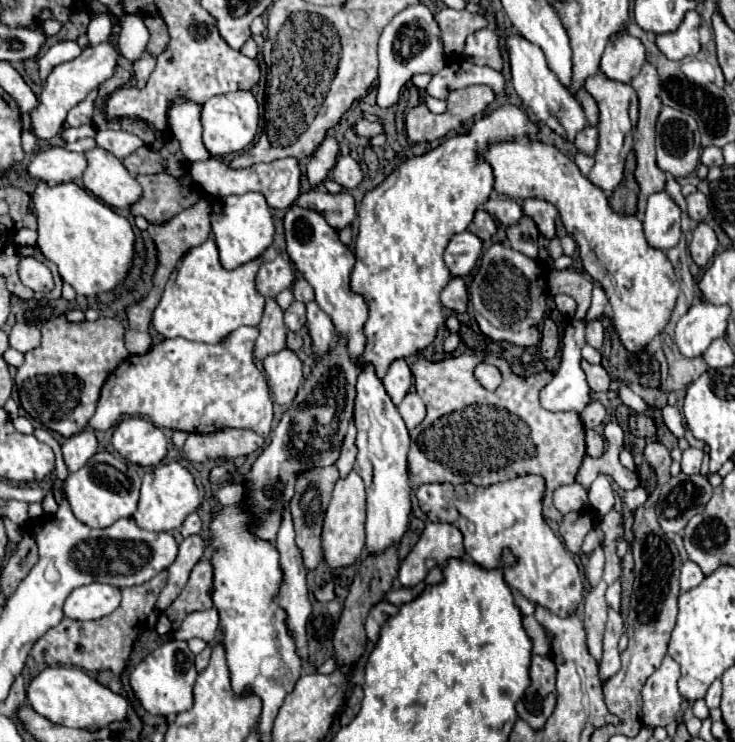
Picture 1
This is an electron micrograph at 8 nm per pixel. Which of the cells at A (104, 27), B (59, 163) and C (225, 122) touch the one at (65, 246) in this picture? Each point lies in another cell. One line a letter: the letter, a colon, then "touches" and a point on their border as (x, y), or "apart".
A: apart
B: touches (58, 183)
C: apart

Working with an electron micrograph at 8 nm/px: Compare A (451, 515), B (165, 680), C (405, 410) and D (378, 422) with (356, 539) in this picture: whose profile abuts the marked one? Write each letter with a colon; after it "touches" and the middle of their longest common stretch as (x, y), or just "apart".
A: apart
B: apart
C: apart
D: touches (365, 508)

